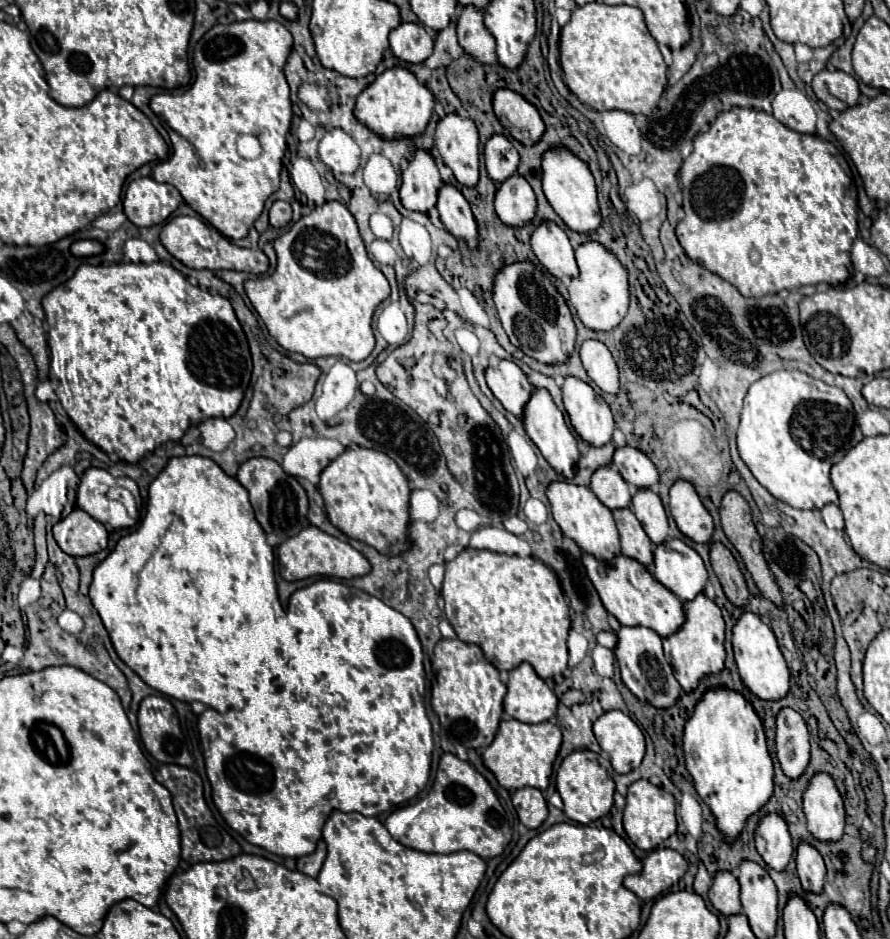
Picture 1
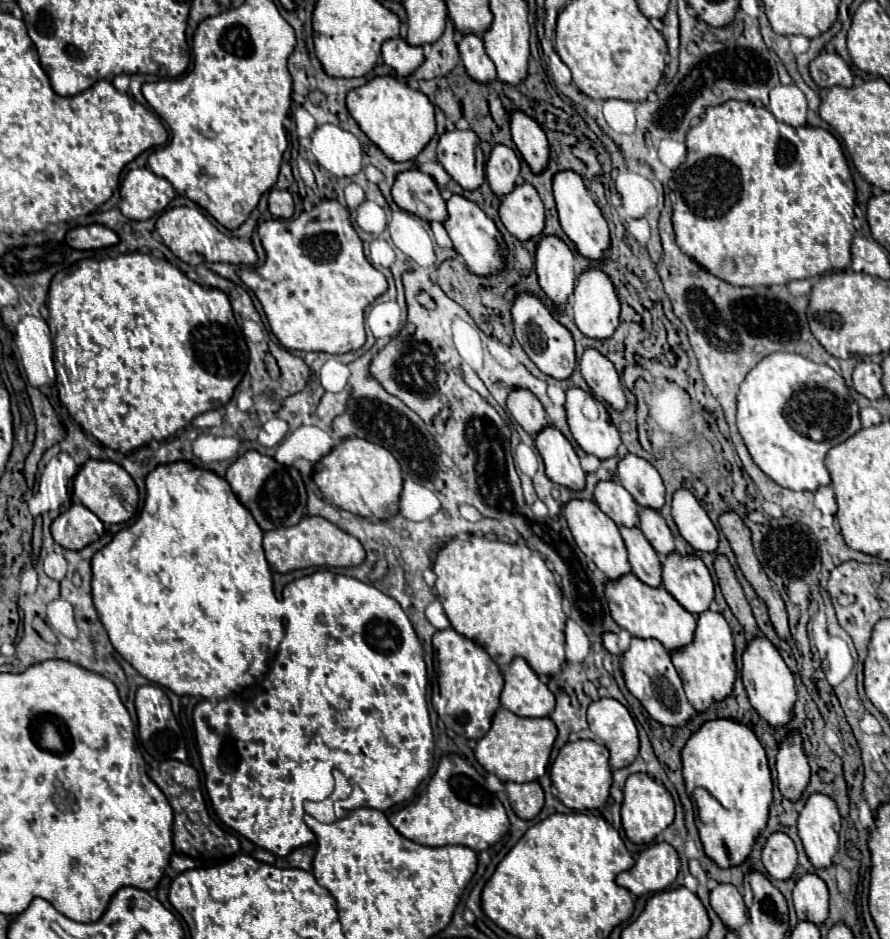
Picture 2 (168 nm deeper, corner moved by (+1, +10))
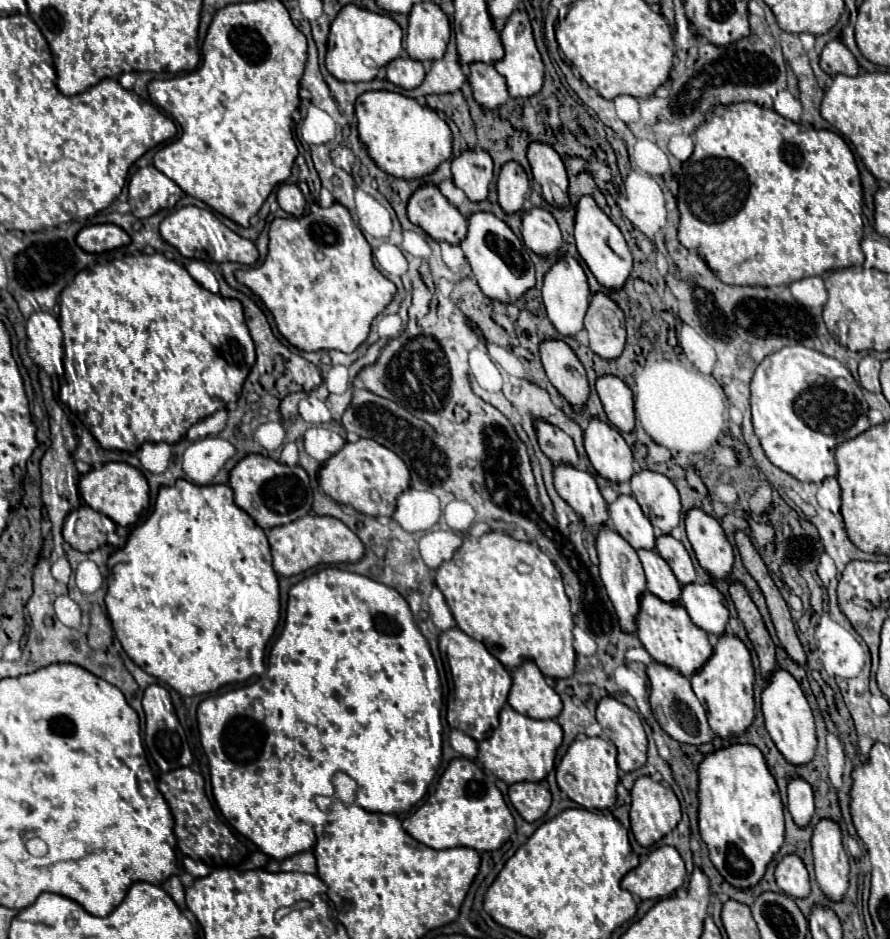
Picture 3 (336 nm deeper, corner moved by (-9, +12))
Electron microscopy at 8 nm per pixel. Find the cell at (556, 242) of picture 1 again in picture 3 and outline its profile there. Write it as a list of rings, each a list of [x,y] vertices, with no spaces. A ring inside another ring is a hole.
[[[564,256],[546,272],[544,286],[542,286],[542,302],[544,302],[544,308],[546,308],[548,320],[560,332],[560,336],[576,338],[578,332],[584,328],[582,322],[584,322],[586,310],[588,310],[588,304],[590,304],[590,290],[588,290],[586,274],[574,258]]]

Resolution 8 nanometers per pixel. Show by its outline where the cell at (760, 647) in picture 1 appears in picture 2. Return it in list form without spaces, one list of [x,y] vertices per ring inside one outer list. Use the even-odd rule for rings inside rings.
[[[756,634],[748,640],[746,650],[742,654],[742,682],[748,692],[750,704],[754,710],[770,724],[770,726],[786,726],[792,718],[792,706],[796,702],[794,690],[794,676],[788,670],[786,662],[782,660],[778,648],[764,636]]]

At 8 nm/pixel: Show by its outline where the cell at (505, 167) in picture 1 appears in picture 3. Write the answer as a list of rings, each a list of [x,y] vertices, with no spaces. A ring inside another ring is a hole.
[[[508,162],[498,176],[498,204],[506,214],[522,210],[528,194],[528,176],[518,162]]]

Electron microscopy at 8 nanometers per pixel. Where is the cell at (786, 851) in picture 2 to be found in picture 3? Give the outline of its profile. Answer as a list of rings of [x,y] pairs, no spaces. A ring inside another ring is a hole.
[[[788,854],[776,866],[776,884],[790,898],[806,898],[810,894],[808,870],[806,870],[804,862],[796,854]]]

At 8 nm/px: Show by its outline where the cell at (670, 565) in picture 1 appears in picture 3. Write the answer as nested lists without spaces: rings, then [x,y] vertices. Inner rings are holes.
[[[692,584],[682,586],[682,606],[686,608],[692,622],[706,634],[720,638],[726,632],[728,608],[726,598],[714,584]]]

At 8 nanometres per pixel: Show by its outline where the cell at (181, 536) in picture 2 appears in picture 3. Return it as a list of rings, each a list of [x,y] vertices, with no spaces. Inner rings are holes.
[[[178,480],[174,486],[164,486],[160,488],[156,508],[152,516],[138,528],[132,530],[128,536],[128,542],[122,550],[116,550],[112,558],[108,560],[108,590],[106,590],[106,610],[108,618],[112,622],[114,634],[120,640],[124,652],[132,658],[134,664],[138,664],[144,672],[150,676],[158,678],[160,682],[168,684],[174,688],[180,696],[196,696],[196,694],[206,694],[206,692],[216,692],[224,684],[232,682],[244,682],[252,676],[262,676],[266,666],[264,666],[264,652],[266,644],[274,634],[274,628],[280,618],[280,594],[278,594],[278,576],[272,568],[272,556],[270,556],[270,546],[266,540],[264,530],[244,514],[234,504],[234,492],[230,486],[224,484],[212,484],[212,486],[196,486],[188,480]]]

